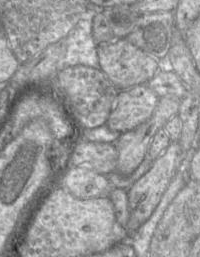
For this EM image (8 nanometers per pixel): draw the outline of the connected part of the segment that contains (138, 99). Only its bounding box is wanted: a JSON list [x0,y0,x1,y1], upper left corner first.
[106,84,158,133]

